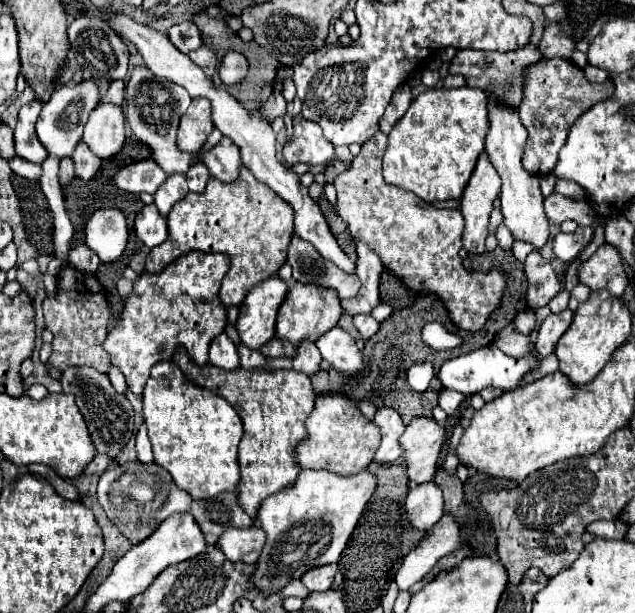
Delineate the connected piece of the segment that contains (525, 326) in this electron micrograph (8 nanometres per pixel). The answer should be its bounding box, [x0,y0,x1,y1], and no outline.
[513,309,536,335]

